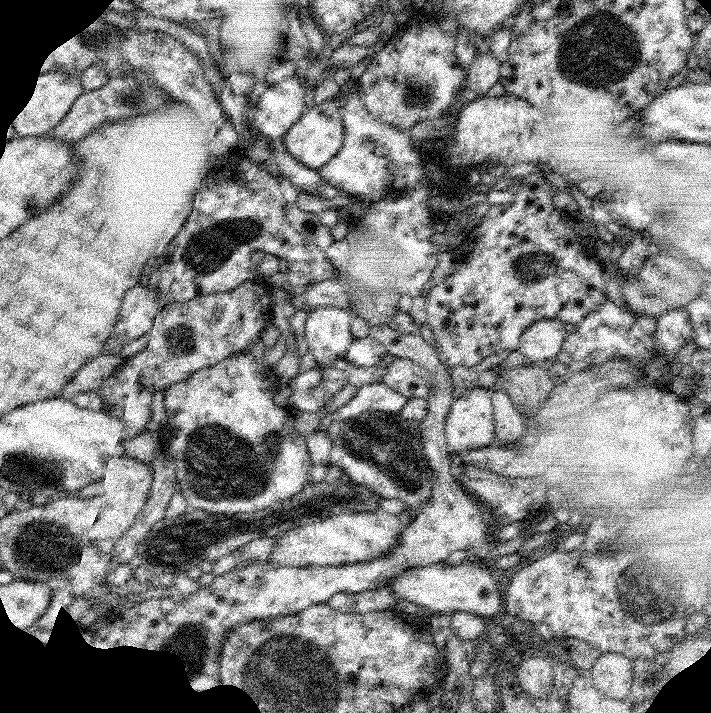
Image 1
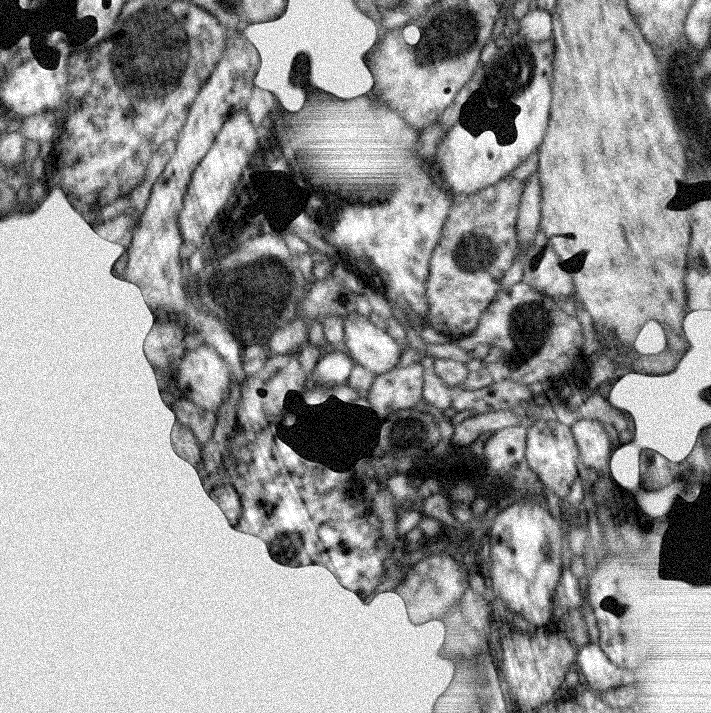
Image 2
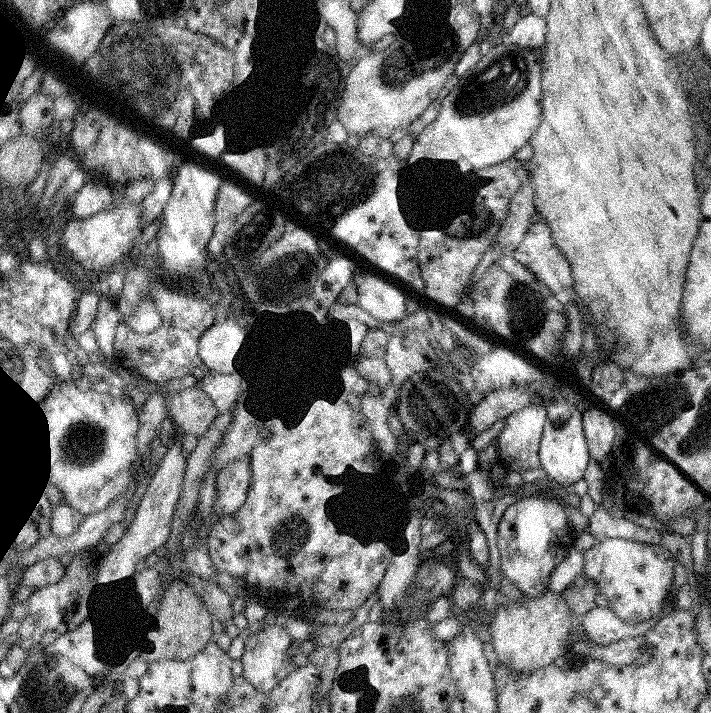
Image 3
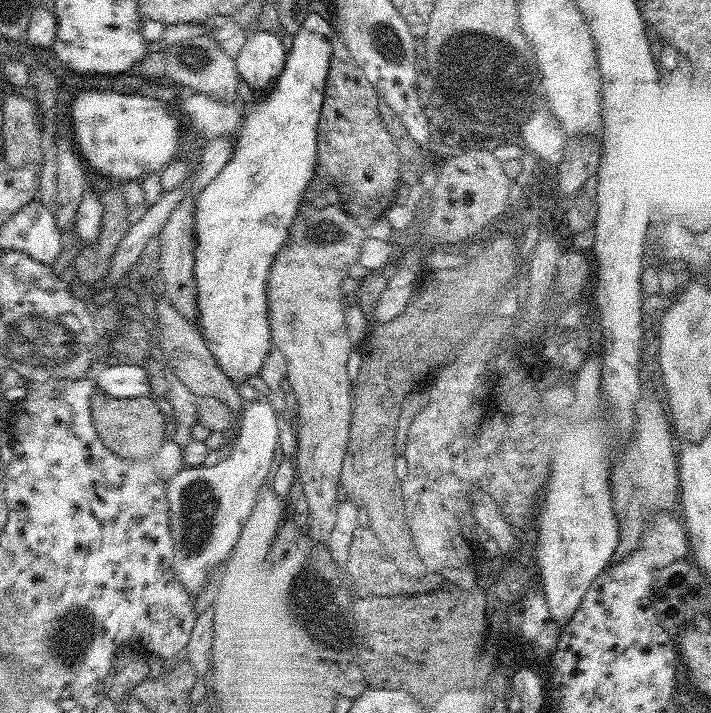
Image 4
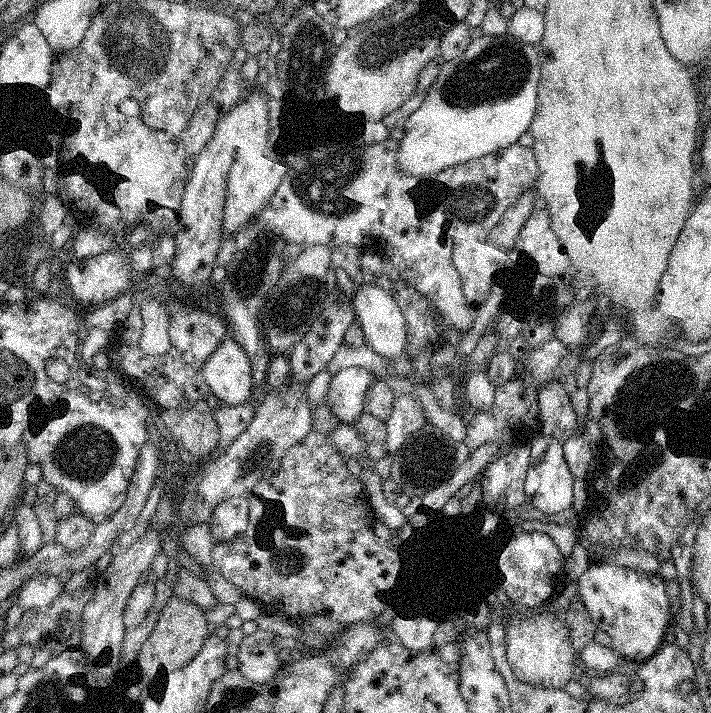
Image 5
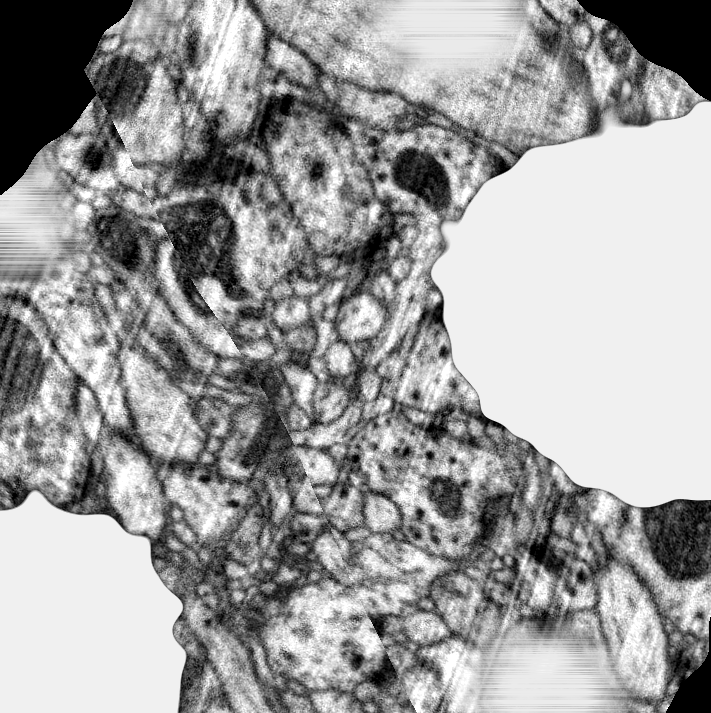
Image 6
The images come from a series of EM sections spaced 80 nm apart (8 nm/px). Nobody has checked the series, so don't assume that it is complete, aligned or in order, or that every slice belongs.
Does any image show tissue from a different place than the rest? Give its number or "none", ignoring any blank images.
4

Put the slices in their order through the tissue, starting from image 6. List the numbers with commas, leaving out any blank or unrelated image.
6, 1, 2, 3, 5

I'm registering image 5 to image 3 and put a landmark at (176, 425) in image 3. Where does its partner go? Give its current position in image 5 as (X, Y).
(181, 447)

